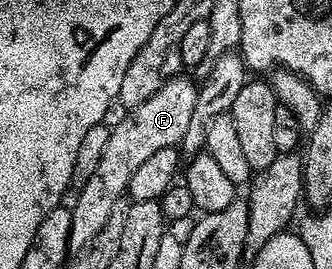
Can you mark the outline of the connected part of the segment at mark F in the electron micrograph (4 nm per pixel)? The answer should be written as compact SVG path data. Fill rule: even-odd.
M177 76L162 84L162 88L158 88L158 92L150 96L150 100L125 113L115 123L117 126L111 127L110 140L106 140L106 148L102 152L102 160L98 160L98 168L94 168L94 176L90 176L90 180L79 187L78 204L72 210L70 220L69 251L84 250L92 243L94 236L98 236L110 212L121 205L120 197L123 199L127 195L130 176L134 176L134 171L148 157L154 156L154 152L161 148L181 145L199 94L197 83L191 77L184 77Z

